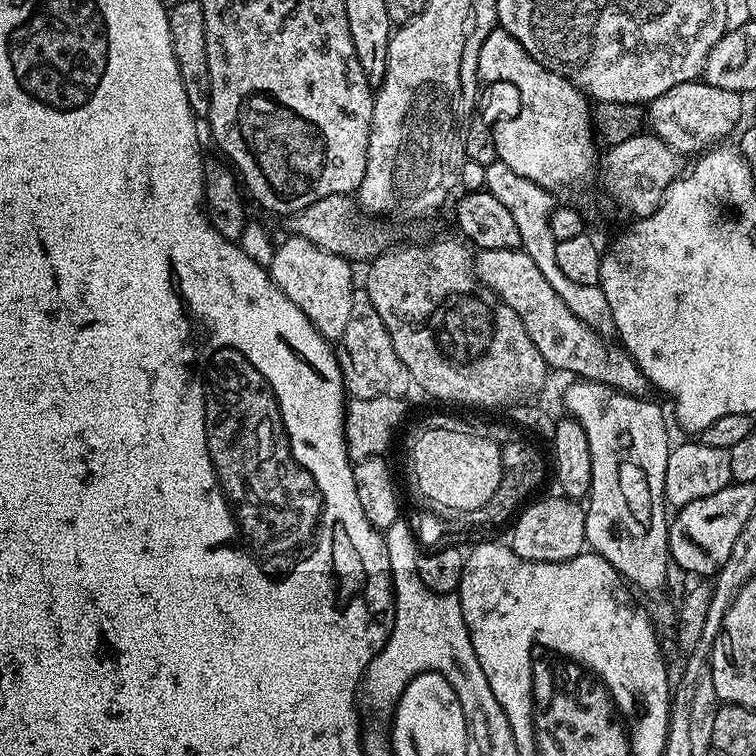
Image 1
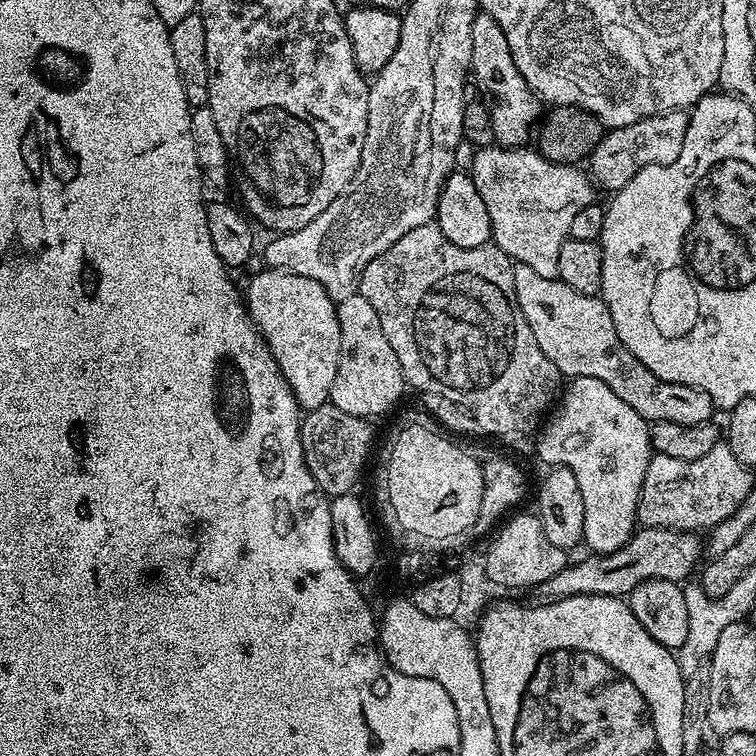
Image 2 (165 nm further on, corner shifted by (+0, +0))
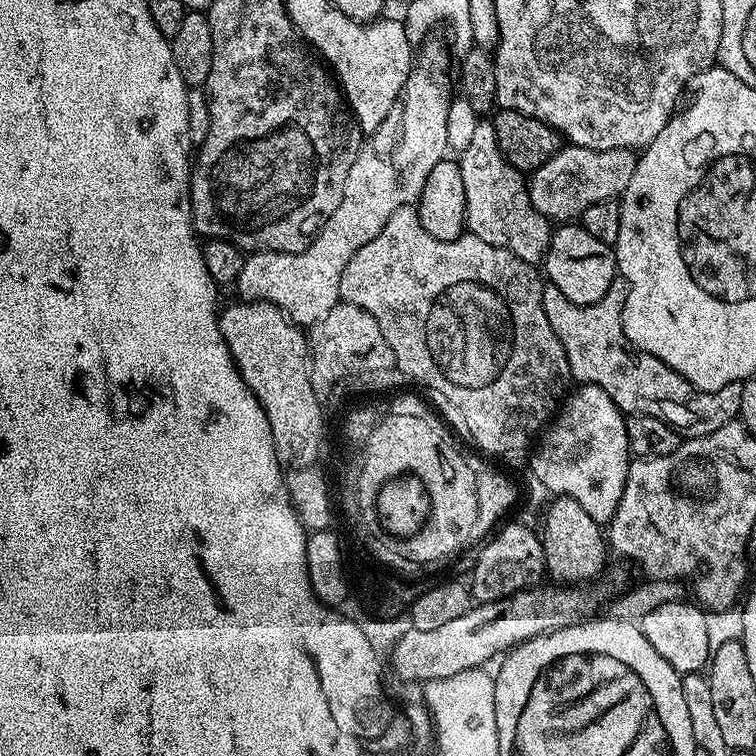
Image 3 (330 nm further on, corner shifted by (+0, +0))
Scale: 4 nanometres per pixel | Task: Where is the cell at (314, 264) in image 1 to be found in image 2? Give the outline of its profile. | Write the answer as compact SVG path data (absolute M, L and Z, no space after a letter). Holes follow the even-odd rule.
M280 268L263 270L248 284L246 288L246 303L248 315L253 324L264 337L270 354L290 390L294 394L296 403L301 409L317 408L329 403L328 395L334 386L334 374L338 374L338 358L340 357L340 327L336 317L337 301L326 294L326 290L314 278L302 278L302 274L284 272Z

